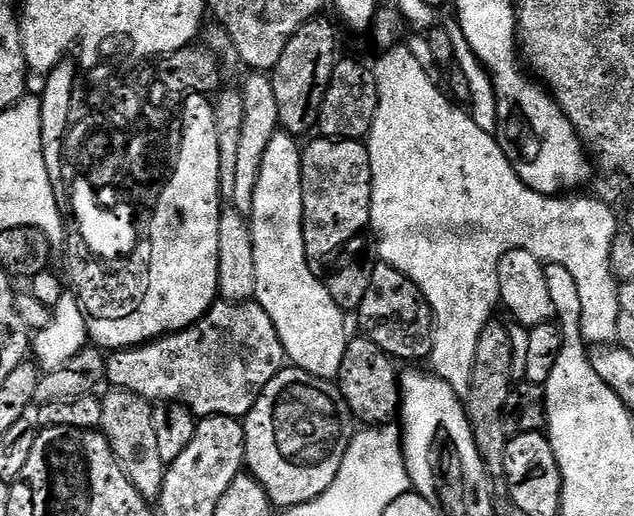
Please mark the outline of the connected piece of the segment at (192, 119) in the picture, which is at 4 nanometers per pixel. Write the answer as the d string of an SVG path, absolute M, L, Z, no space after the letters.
M189 94L184 97L185 105L181 108L181 124L179 120L179 136L181 140L176 145L181 151L181 164L175 169L177 176L173 176L173 184L169 184L169 192L165 192L165 200L161 200L161 209L157 211L157 224L153 224L153 289L147 294L147 303L141 306L139 314L133 312L123 312L121 308L115 310L85 310L86 330L88 339L96 347L102 350L120 350L122 348L137 348L140 344L150 344L152 340L157 340L161 336L169 336L173 332L182 332L185 328L197 324L209 313L209 307L218 299L217 279L219 278L219 218L223 207L223 197L221 194L221 163L219 162L219 130L215 126L215 104L208 95Z

